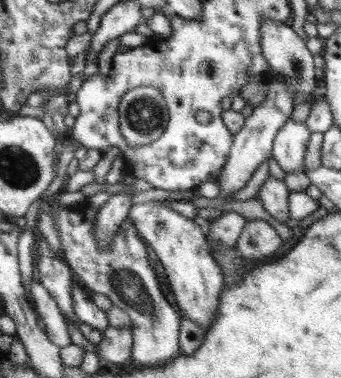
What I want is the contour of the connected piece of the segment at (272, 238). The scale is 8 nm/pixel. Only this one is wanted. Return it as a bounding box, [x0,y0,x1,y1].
[235,219,283,261]

